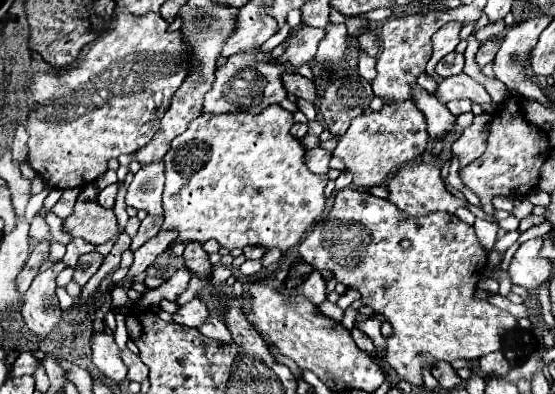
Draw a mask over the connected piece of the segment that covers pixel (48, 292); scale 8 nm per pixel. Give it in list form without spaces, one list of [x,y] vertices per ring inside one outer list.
[[[59,260],[51,268],[39,272],[23,296],[23,318],[27,328],[37,336],[47,336],[61,320],[61,306],[55,296],[55,278],[65,270],[65,262]]]

